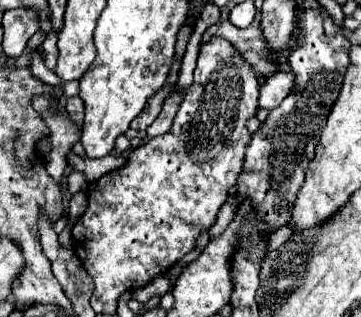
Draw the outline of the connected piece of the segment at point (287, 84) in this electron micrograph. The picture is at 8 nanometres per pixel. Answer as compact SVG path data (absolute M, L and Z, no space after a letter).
M289 70L277 72L277 76L273 74L259 90L259 106L267 110L277 108L291 94L293 86L295 86L295 74L291 74Z

